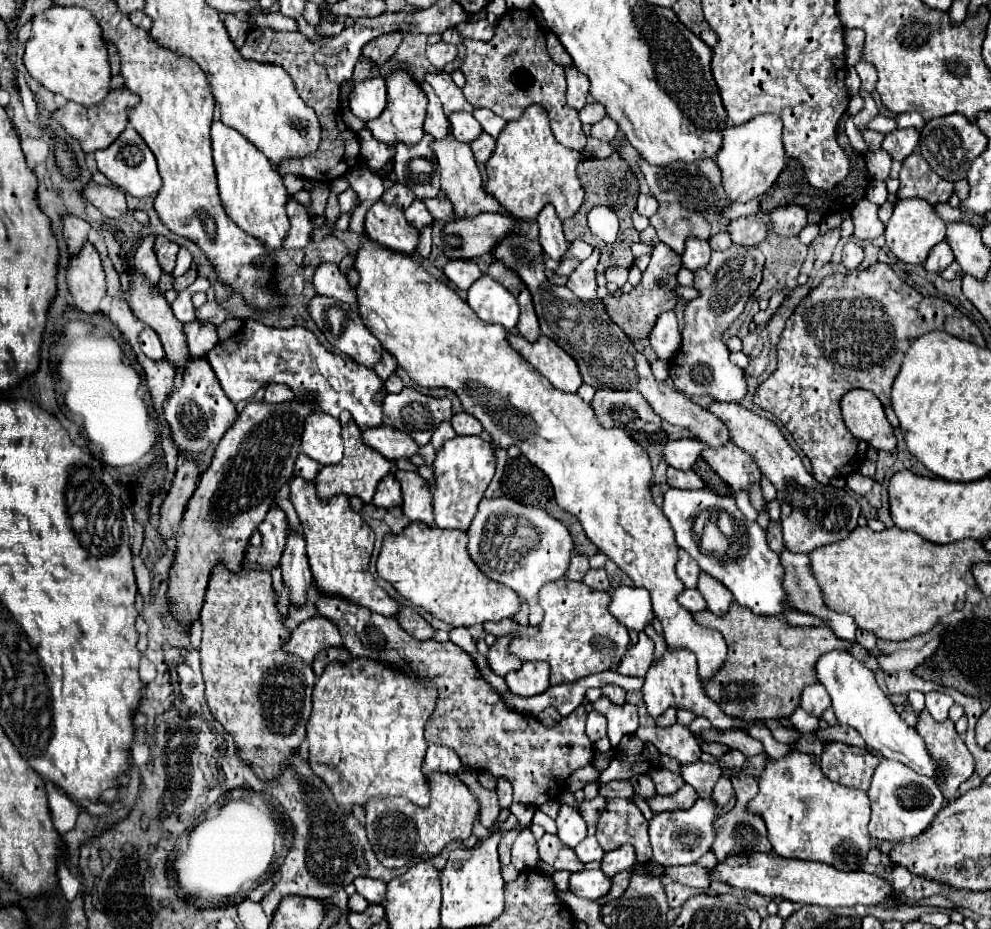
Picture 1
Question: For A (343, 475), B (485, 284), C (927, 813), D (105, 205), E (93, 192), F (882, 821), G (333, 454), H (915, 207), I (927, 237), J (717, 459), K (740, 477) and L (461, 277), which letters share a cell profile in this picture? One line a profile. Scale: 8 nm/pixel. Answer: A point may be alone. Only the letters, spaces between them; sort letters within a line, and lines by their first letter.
A
B
C F
D E
G
H I
J K
L

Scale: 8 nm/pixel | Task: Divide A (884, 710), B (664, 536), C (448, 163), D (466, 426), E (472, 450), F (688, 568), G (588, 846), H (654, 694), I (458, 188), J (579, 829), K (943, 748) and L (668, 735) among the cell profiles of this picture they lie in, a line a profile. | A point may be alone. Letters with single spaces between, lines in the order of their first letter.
A
B
C I
D
E
F
G
H
J
K
L

